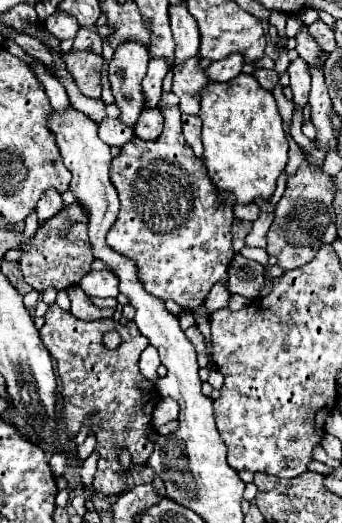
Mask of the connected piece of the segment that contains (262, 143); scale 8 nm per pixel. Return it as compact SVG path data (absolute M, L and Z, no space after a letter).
M239 74L229 82L209 84L203 90L199 118L203 120L203 160L217 192L233 194L235 204L271 198L289 152L273 94L261 88L253 74Z

